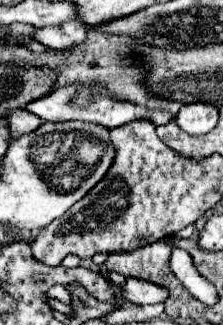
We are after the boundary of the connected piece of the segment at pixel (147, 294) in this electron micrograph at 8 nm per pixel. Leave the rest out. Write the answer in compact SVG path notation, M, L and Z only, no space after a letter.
M127 279L123 285L123 297L135 305L151 305L165 303L169 299L169 291L161 285L153 285L141 279Z

